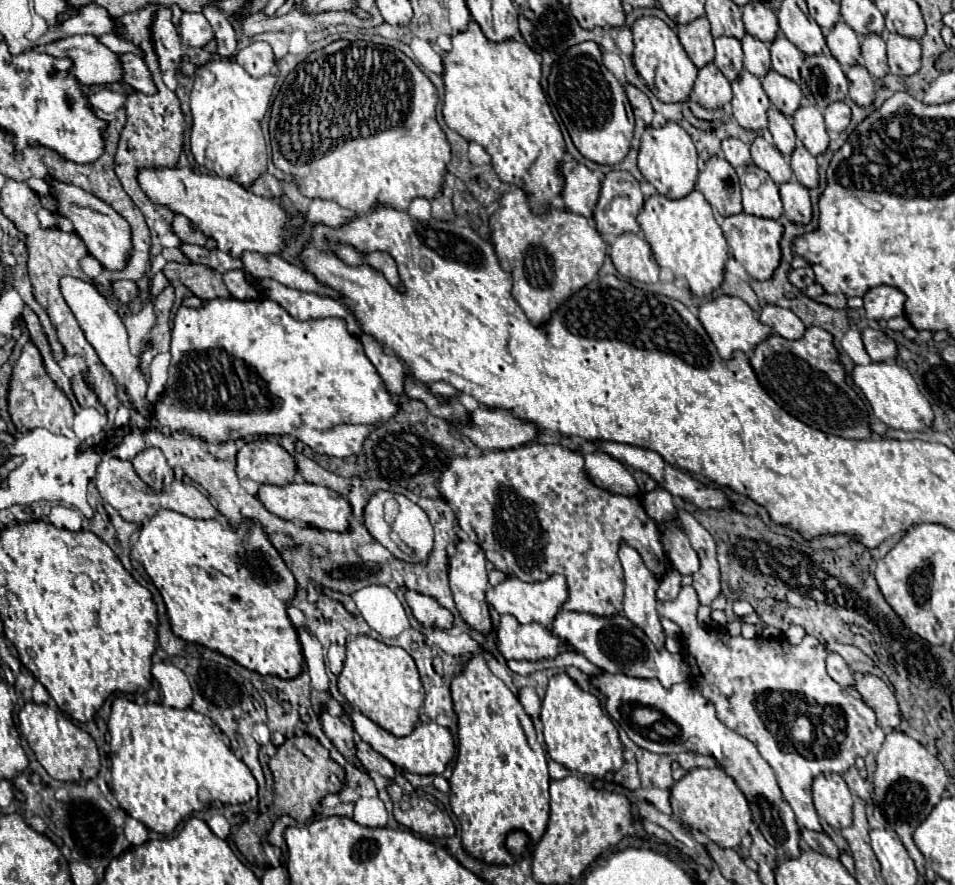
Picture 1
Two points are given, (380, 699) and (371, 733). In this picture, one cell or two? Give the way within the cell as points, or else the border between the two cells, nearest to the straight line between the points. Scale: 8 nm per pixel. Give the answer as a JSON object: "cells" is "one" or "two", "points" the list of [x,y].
{"cells":"two","points":[[348,706],[359,710],[369,720],[372,720],[381,728],[387,730],[387,732],[398,737],[411,734],[415,726],[422,719]]}

